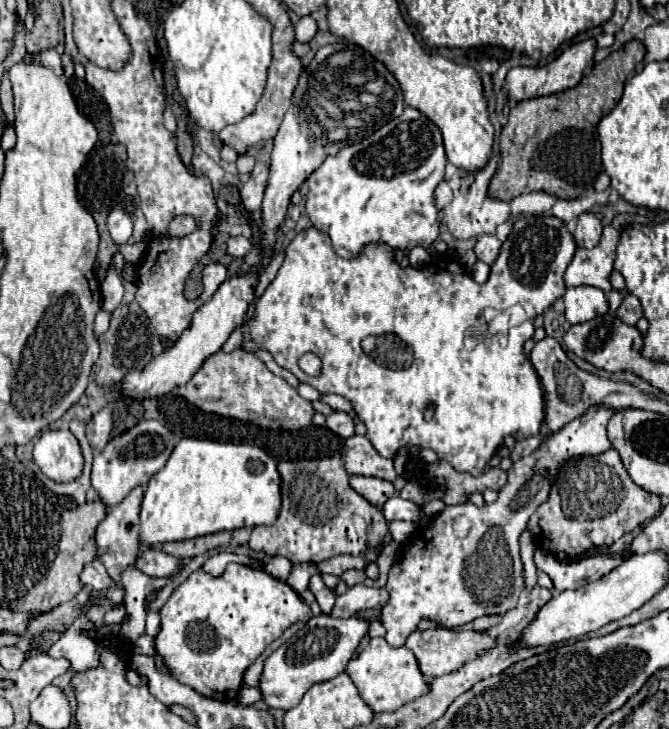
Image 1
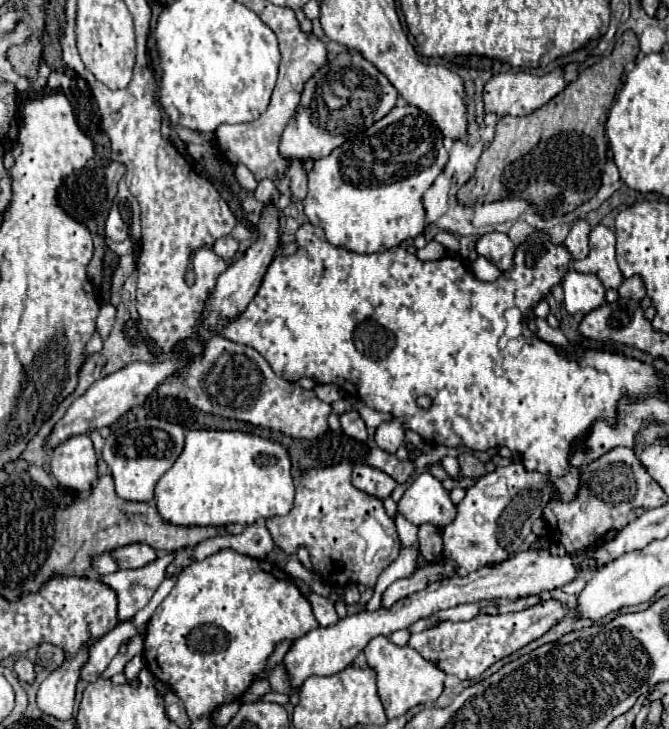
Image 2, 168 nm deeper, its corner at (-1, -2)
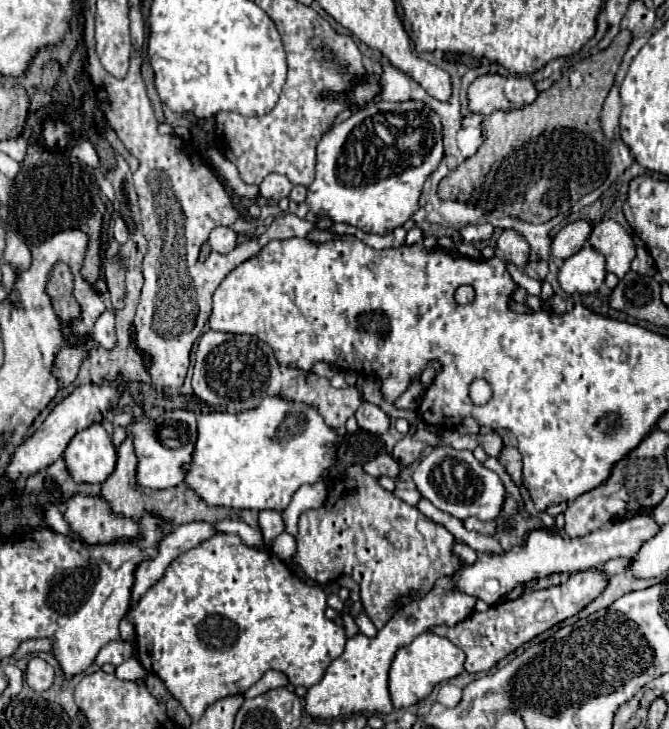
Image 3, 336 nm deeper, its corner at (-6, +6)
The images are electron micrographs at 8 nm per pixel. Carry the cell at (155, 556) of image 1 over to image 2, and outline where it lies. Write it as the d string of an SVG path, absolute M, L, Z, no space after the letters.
M127 544L109 552L119 568L141 568L157 558L157 552L147 544Z

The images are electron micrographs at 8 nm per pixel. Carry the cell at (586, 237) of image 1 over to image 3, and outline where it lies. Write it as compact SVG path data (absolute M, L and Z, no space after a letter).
M576 220L568 226L564 226L552 240L552 256L556 258L570 258L574 252L578 252L578 248L582 248L588 240L592 232L592 224L586 220Z

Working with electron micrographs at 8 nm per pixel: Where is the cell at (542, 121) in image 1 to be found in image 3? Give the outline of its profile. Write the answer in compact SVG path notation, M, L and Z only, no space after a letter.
M622 30L614 42L604 50L598 52L598 56L592 56L588 60L582 60L574 66L584 78L584 82L572 90L568 84L568 78L562 78L560 82L554 82L552 88L540 92L540 96L520 108L520 110L506 110L506 112L494 112L484 118L484 144L480 150L464 160L456 170L452 170L438 188L438 194L442 200L458 200L458 202L472 202L482 206L488 212L504 212L510 216L516 216L520 220L532 222L532 218L542 224L552 220L560 212L568 212L582 196L602 186L608 174L608 150L610 142L606 140L602 126L600 126L600 112L602 104L614 86L614 78L620 66L622 56L626 54L628 44L632 42L632 34L628 30Z

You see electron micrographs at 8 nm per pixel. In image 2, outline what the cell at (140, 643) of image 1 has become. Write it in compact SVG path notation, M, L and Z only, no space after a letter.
M137 654L131 662L127 662L127 666L125 666L123 674L125 674L125 678L131 682L131 680L135 680L135 678L137 678L137 674L139 674L139 670L141 670L141 668L145 668L145 664L143 664L141 654Z

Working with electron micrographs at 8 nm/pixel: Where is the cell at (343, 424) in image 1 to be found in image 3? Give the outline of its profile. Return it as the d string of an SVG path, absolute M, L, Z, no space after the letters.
M362 402L354 416L358 420L358 426L366 432L372 432L372 434L384 434L390 426L388 414L370 402Z

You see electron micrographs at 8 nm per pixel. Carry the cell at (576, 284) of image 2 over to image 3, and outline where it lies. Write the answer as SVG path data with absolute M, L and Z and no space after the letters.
M584 246L574 256L566 258L560 272L558 282L566 294L594 294L606 278L604 256L596 252L592 246Z

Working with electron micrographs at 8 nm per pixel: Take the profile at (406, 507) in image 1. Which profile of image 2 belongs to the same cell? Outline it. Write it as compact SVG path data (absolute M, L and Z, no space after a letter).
M423 472L411 482L397 508L415 526L429 522L437 528L445 528L457 514L449 490L445 490L443 482L431 472Z

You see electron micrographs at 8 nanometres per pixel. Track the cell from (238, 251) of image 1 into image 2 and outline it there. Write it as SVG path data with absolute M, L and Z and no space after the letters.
M223 236L223 238L219 238L215 244L213 244L213 252L217 254L217 256L221 256L223 260L231 260L233 256L235 256L235 252L237 252L237 240L235 238L231 238L231 236Z

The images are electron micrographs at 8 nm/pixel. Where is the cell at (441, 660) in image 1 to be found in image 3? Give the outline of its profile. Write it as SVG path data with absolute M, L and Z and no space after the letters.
M588 570L570 576L564 584L552 586L548 590L536 590L536 592L524 592L516 600L500 602L496 606L490 606L488 612L472 612L466 620L454 624L454 626L434 626L430 632L436 636L448 638L452 644L464 650L466 654L466 672L476 674L490 670L496 666L498 660L506 658L510 652L514 652L524 642L532 640L534 636L546 632L554 624L578 614L584 606L588 606L606 586L606 576L598 570Z

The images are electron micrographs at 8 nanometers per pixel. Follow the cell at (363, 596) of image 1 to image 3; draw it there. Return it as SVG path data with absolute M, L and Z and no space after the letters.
M454 542L454 556L460 558L460 564L462 564L462 566L474 564L478 558L477 552L472 550L470 546L462 544L462 542Z

